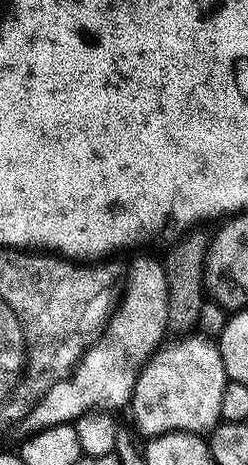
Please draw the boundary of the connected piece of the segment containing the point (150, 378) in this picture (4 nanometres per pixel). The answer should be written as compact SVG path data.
M187 336L176 346L164 345L152 354L137 376L129 403L134 429L150 440L169 432L206 435L221 421L221 395L228 382L227 369L214 341Z

